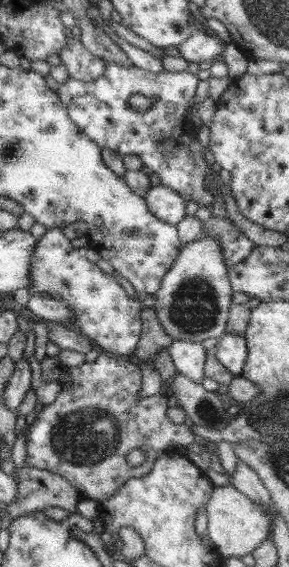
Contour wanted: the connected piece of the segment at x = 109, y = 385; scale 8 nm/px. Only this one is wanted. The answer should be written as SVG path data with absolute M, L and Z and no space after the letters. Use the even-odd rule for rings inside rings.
M101 352L95 362L69 367L66 372L71 383L62 386L55 401L45 405L35 416L33 424L23 432L27 450L25 462L29 466L53 471L65 477L84 498L106 502L107 497L111 497L121 488L128 478L139 478L149 474L157 455L168 450L170 445L176 444L186 448L195 442L195 434L190 426L175 424L169 420L168 400L164 393L145 397L139 395L142 379L137 363L133 359ZM131 450L145 452L145 461L139 466L130 466L125 459Z

